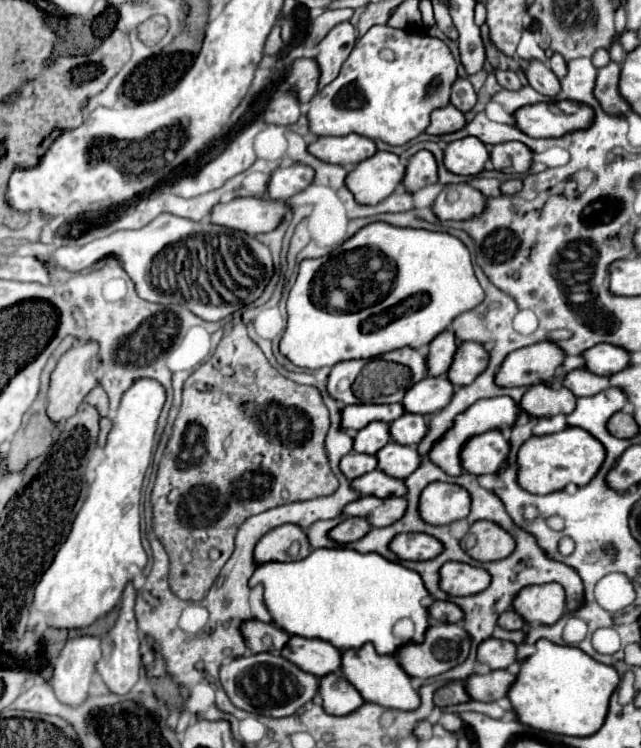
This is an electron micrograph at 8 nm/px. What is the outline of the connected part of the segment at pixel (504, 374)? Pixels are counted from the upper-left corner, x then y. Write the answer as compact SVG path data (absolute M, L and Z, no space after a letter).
M552 341L516 349L498 367L494 383L498 387L528 387L538 381L548 381L554 377L554 371L562 359L562 349L558 349Z

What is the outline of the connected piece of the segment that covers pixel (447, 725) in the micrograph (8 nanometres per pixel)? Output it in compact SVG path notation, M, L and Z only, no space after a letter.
M442 713L442 717L438 719L438 725L442 725L446 731L458 731L458 729L462 729L462 719L456 715L456 713Z

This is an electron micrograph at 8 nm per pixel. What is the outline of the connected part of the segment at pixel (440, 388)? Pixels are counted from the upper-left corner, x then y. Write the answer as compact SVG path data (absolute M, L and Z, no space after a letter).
M440 375L440 377L426 377L418 381L418 385L412 385L404 399L404 411L406 413L418 413L418 415L432 415L440 409L444 409L450 403L452 397L452 383Z

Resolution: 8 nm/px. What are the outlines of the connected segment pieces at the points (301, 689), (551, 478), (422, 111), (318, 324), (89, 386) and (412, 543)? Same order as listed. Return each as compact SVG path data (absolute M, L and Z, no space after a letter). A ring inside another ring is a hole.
M276 651L232 659L220 667L220 683L238 709L266 717L288 717L318 693L318 677L304 673Z
M566 427L558 433L552 435L542 435L542 437L530 437L528 441L522 443L516 455L516 465L518 465L518 485L530 493L536 495L546 495L564 489L568 483L574 485L586 485L596 471L600 469L604 461L604 447L598 439L594 439L590 433L586 433L580 427Z
M374 25L362 35L344 61L338 77L328 83L318 95L312 97L308 107L310 131L314 135L334 135L344 137L350 133L380 139L388 145L406 145L414 137L426 131L430 123L430 113L434 109L442 109L450 103L452 83L458 79L456 61L448 49L448 45L438 39L420 33L418 29L392 29L388 25Z
M370 223L342 243L328 265L326 257L304 259L300 263L296 283L286 301L288 327L280 339L280 353L298 367L320 369L334 367L348 359L372 359L402 347L420 349L442 333L454 317L478 307L482 301L484 291L474 275L470 251L458 237L426 229L402 229L388 223ZM428 293L430 299L406 299Z
M76 343L72 349L68 349L62 359L58 361L56 369L52 371L50 377L50 389L48 389L48 419L52 423L60 423L70 419L78 405L84 401L84 397L96 387L96 377L94 369L98 367L98 345L96 343Z
M402 533L390 541L390 551L404 561L426 561L442 551L442 543L426 533Z

